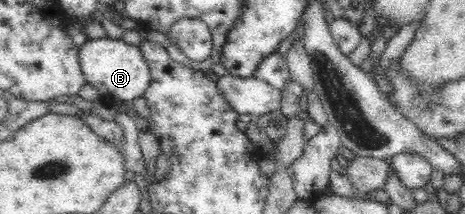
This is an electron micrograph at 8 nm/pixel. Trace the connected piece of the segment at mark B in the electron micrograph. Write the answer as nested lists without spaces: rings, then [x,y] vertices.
[[[111,37],[89,39],[79,46],[79,65],[86,82],[99,92],[99,98],[105,104],[131,103],[135,98],[143,97],[151,82],[151,71],[143,57],[141,49],[128,44],[123,39]]]

